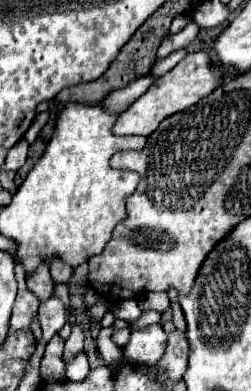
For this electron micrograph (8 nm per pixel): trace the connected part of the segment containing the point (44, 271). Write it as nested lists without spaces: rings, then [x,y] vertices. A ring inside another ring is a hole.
[[[38,266],[38,270],[26,280],[26,284],[28,284],[30,292],[34,292],[38,296],[40,302],[54,296],[54,282],[52,282],[48,266]]]

